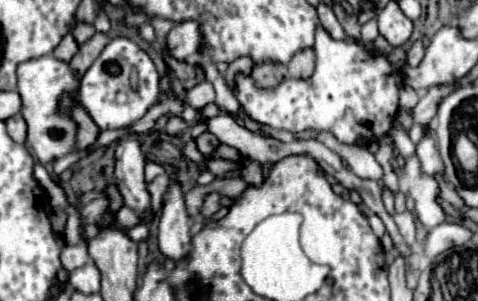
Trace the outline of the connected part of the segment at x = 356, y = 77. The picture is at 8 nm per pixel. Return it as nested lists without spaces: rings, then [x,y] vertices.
[[[317,29],[315,33],[315,55],[317,67],[309,79],[291,79],[287,77],[277,89],[257,89],[253,77],[237,75],[237,93],[235,97],[243,105],[243,111],[257,123],[271,125],[275,129],[287,131],[331,131],[341,143],[347,145],[369,145],[369,141],[377,141],[381,135],[391,131],[391,123],[399,109],[399,83],[401,75],[397,75],[387,57],[381,53],[369,53],[357,41],[335,41],[329,37],[325,29]]]

